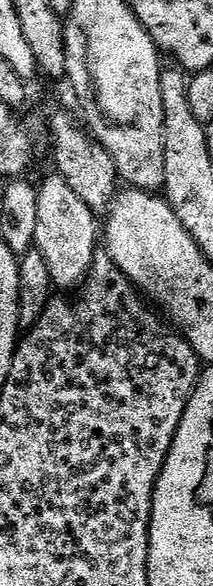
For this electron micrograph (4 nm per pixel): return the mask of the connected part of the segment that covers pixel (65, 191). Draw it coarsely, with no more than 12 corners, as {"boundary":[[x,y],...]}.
{"boundary":[[59,174],[36,188],[35,248],[53,289],[79,289],[98,216]]}

